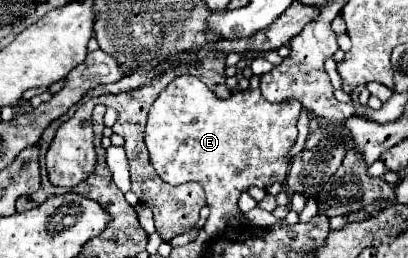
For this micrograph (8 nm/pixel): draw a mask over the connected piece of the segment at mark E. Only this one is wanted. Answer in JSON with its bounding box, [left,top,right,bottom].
[144,75,302,237]

